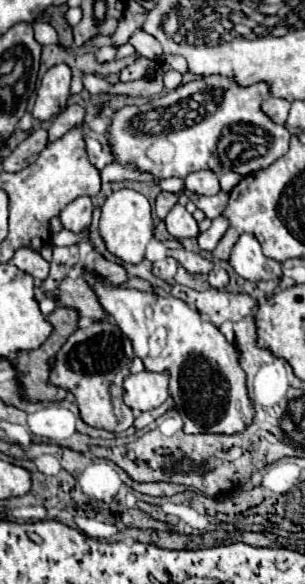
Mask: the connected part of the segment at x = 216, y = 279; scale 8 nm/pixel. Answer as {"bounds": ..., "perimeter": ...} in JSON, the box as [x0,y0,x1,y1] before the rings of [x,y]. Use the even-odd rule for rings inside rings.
{"bounds":[208,269,228,289],"perimeter":[[[212,269],[212,271],[208,273],[208,281],[210,281],[212,287],[224,289],[226,283],[228,283],[228,273],[226,273],[224,269]]]}

